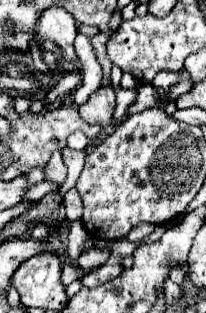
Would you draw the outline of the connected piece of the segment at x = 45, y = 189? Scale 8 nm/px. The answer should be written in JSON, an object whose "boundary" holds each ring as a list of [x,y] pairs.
{"boundary":[[[41,181],[41,183],[37,183],[37,185],[33,185],[33,187],[29,187],[27,191],[25,191],[25,195],[23,195],[23,201],[37,201],[37,199],[41,199],[45,193],[49,193],[49,191],[55,191],[59,185],[55,185],[55,183],[47,183],[47,181]]]}

